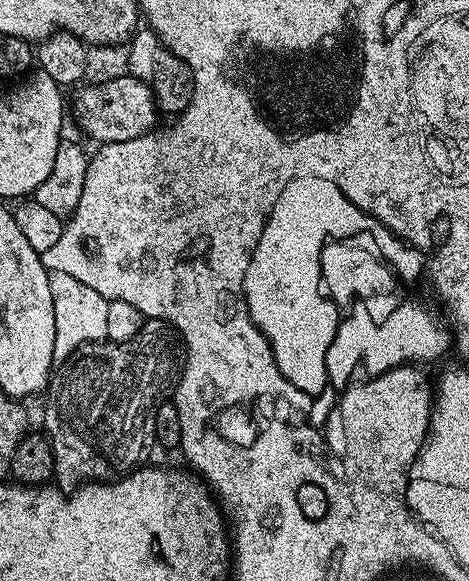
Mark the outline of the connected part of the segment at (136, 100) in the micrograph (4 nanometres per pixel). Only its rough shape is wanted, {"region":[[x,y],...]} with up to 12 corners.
{"region":[[132,75],[82,84],[71,117],[101,145],[158,128],[153,92]]}

